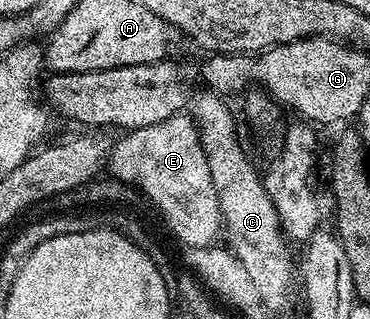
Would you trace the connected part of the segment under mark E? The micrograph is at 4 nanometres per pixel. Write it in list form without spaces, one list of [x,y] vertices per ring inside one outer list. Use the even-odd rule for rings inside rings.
[[[178,115],[163,119],[151,127],[130,129],[124,134],[121,142],[109,150],[107,169],[116,180],[128,187],[138,185],[153,200],[153,205],[162,213],[165,222],[172,222],[173,229],[184,237],[185,241],[201,245],[202,242],[214,244],[223,229],[221,208],[215,195],[215,183],[211,183],[211,167],[207,167],[207,155],[203,151],[201,135],[197,132],[197,123],[189,115]]]

